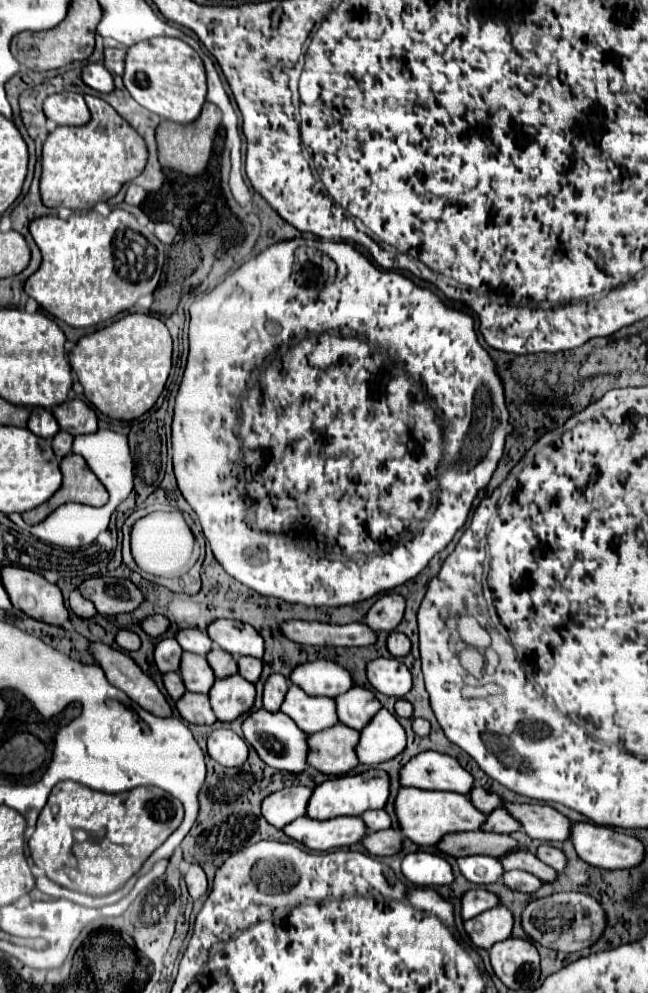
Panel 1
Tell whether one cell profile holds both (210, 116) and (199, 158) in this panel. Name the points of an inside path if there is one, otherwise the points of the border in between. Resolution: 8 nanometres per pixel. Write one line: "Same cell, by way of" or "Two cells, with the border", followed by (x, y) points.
Same cell, by way of (202, 137)

